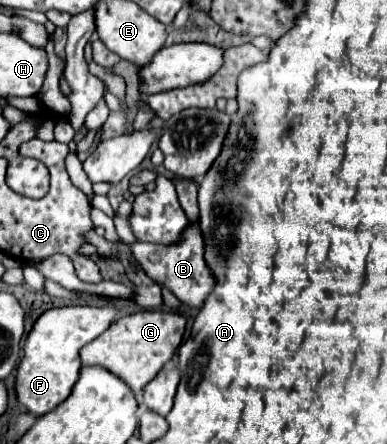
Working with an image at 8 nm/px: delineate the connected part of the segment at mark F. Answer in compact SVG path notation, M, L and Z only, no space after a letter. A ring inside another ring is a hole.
M76 305L76 307L60 307L48 309L42 317L34 323L26 345L24 357L18 365L16 377L16 397L20 405L24 405L34 415L44 415L58 407L72 391L74 383L78 381L82 361L80 349L102 335L118 315L118 307L90 307L90 305Z

